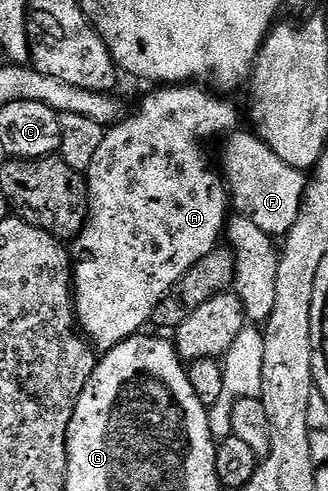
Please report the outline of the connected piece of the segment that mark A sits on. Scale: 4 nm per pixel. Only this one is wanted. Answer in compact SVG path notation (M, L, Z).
M182 83L179 85L167 85L157 87L154 93L149 93L137 105L133 114L122 116L116 125L106 128L103 143L99 143L99 151L95 151L95 159L91 159L91 167L87 170L87 216L85 224L81 226L71 245L71 268L73 270L73 308L75 310L75 321L80 332L87 338L88 344L94 350L108 351L123 343L129 337L138 336L146 324L150 324L155 307L171 291L171 287L180 277L199 259L203 259L213 249L218 248L223 234L226 232L227 214L231 209L231 198L227 192L227 186L219 176L216 168L209 169L209 161L201 154L201 141L209 141L212 137L218 139L234 132L237 125L237 109L228 101L228 96L218 95L208 88L197 83Z

